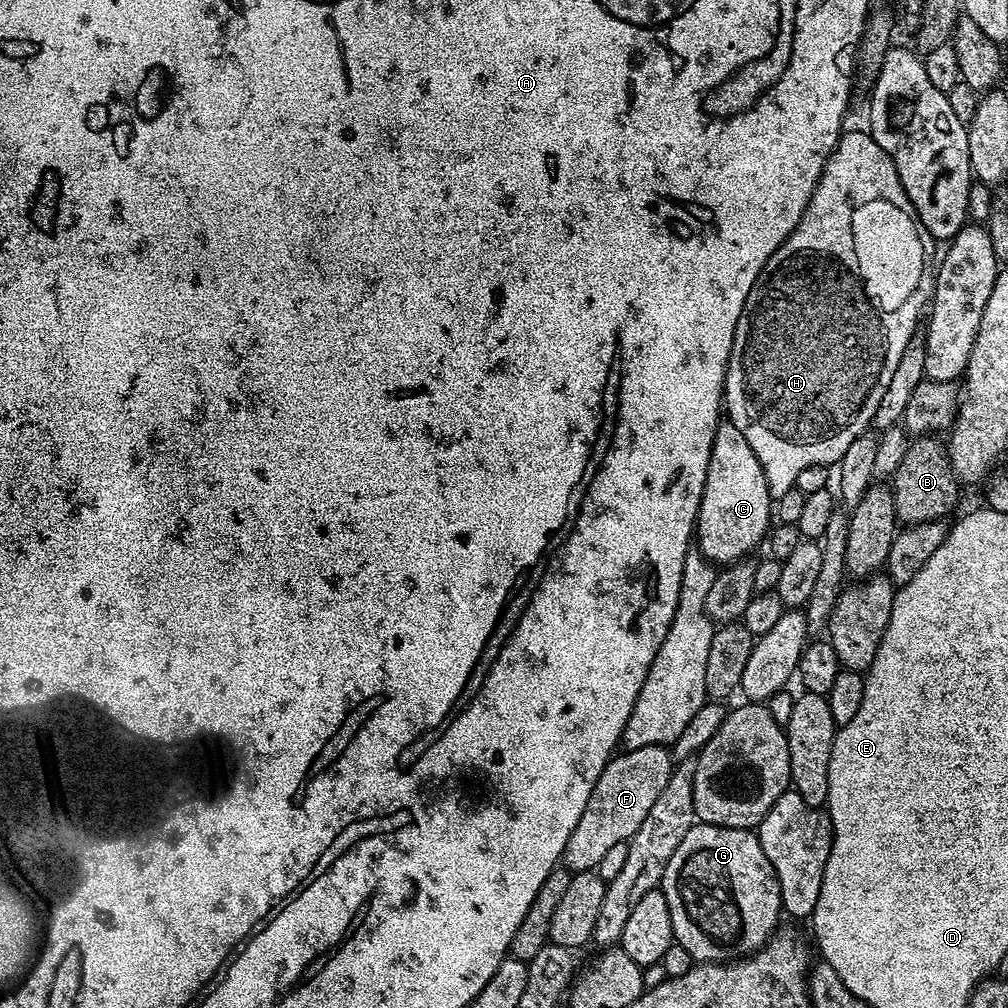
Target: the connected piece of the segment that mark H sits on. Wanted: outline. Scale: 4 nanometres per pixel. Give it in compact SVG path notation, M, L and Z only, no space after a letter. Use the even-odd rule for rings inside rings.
M848 130L843 133L839 144L836 145L832 156L828 160L828 166L824 169L823 176L820 177L818 194L813 196L808 203L808 211L800 219L800 227L788 236L784 245L776 251L775 264L767 277L768 285L764 288L764 297L760 300L760 309L756 312L756 317L752 320L752 333L748 336L748 349L744 352L744 384L753 392L753 396L748 400L748 428L746 435L756 451L756 456L760 459L760 465L764 467L764 473L768 479L768 487L773 493L793 491L797 487L796 479L802 470L815 464L825 464L829 466L839 465L842 459L852 449L853 442L860 436L869 431L868 423L875 416L878 416L878 409L881 407L884 393L890 386L890 378L898 370L898 362L904 356L904 351L913 343L912 331L916 328L916 308L908 304L912 300L912 295L916 292L916 287L920 284L920 279L924 276L924 240L922 235L922 225L916 215L915 208L912 207L912 199L906 194L906 190L900 181L900 174L896 168L884 168L876 166L872 172L872 178L862 176L858 172L858 188L856 188L856 164L888 164L892 157L882 146L873 138L871 131L868 130ZM886 186L894 186L890 190L896 190L902 194L904 200L890 200L898 196L890 196L886 192Z

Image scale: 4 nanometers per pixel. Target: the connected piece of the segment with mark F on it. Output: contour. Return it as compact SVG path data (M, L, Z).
M654 745L646 748L636 748L625 751L625 756L621 754L613 755L607 767L604 768L602 775L596 783L596 791L592 794L592 801L588 803L588 808L584 814L572 838L568 844L564 845L563 863L570 873L591 872L599 869L602 858L606 858L608 851L613 846L631 841L632 836L646 822L646 816L650 810L654 810L654 802L664 793L674 771L673 753L664 746Z

